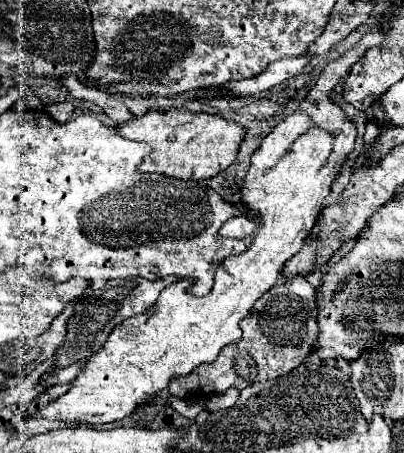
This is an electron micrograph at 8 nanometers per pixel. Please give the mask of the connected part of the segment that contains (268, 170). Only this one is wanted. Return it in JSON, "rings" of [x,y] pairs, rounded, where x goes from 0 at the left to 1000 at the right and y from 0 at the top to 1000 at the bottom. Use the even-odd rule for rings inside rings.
{"rings":[[[941,46],[936,60],[906,73],[876,108],[807,143],[743,236],[678,280],[649,311],[639,338],[629,338],[599,408],[599,448],[634,466],[644,488],[619,483],[614,475],[589,475],[564,483],[545,506],[545,523],[624,528],[624,545],[594,563],[569,563],[545,581],[530,634],[515,651],[480,656],[465,642],[480,620],[450,616],[401,638],[391,664],[361,691],[287,717],[252,775],[223,788],[203,823],[178,841],[168,868],[50,934],[45,956],[54,956],[54,965],[149,943],[188,943],[193,934],[297,929],[317,921],[337,894],[416,854],[431,828],[460,828],[495,801],[530,797],[554,762],[594,748],[599,731],[589,713],[614,695],[639,656],[668,634],[698,625],[698,589],[728,567],[728,558],[738,558],[738,550],[748,550],[842,364],[876,325],[881,280],[861,267],[851,245],[822,227],[822,192],[837,174],[856,170],[901,113],[946,95],[955,64],[960,51]]]}

